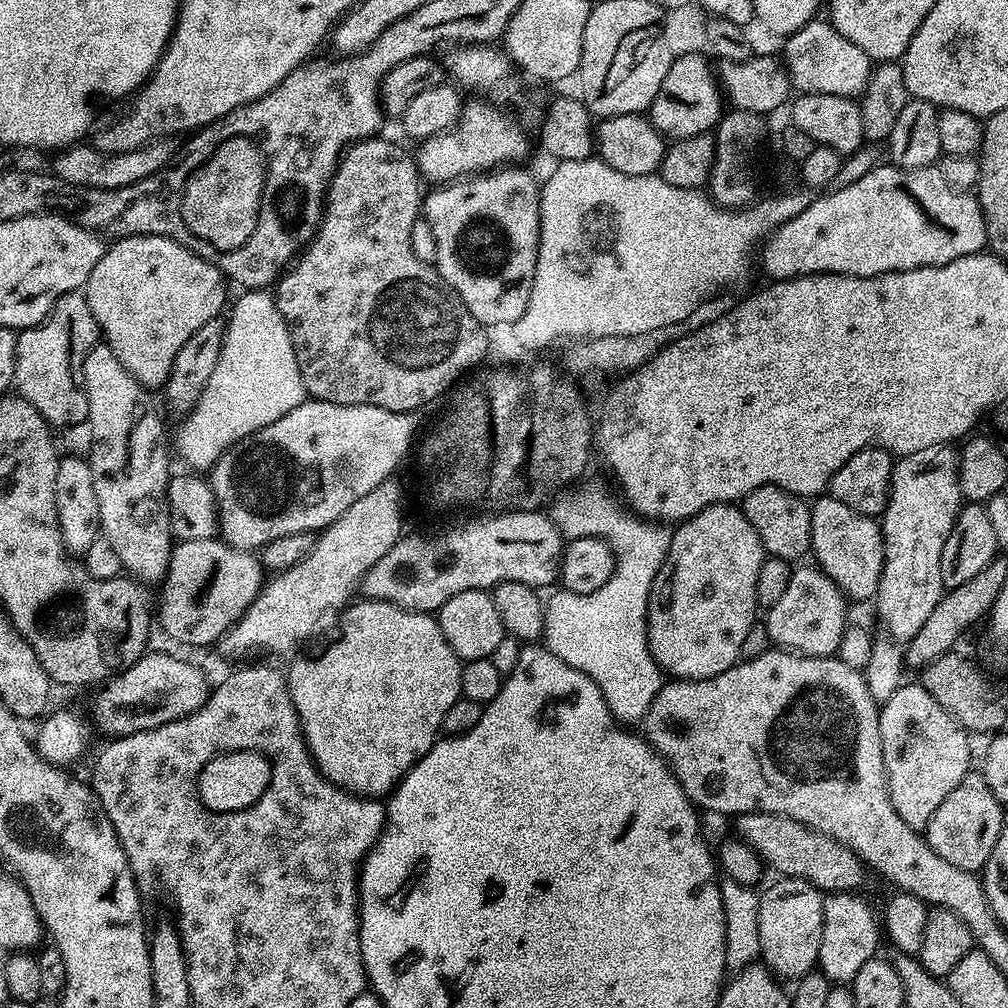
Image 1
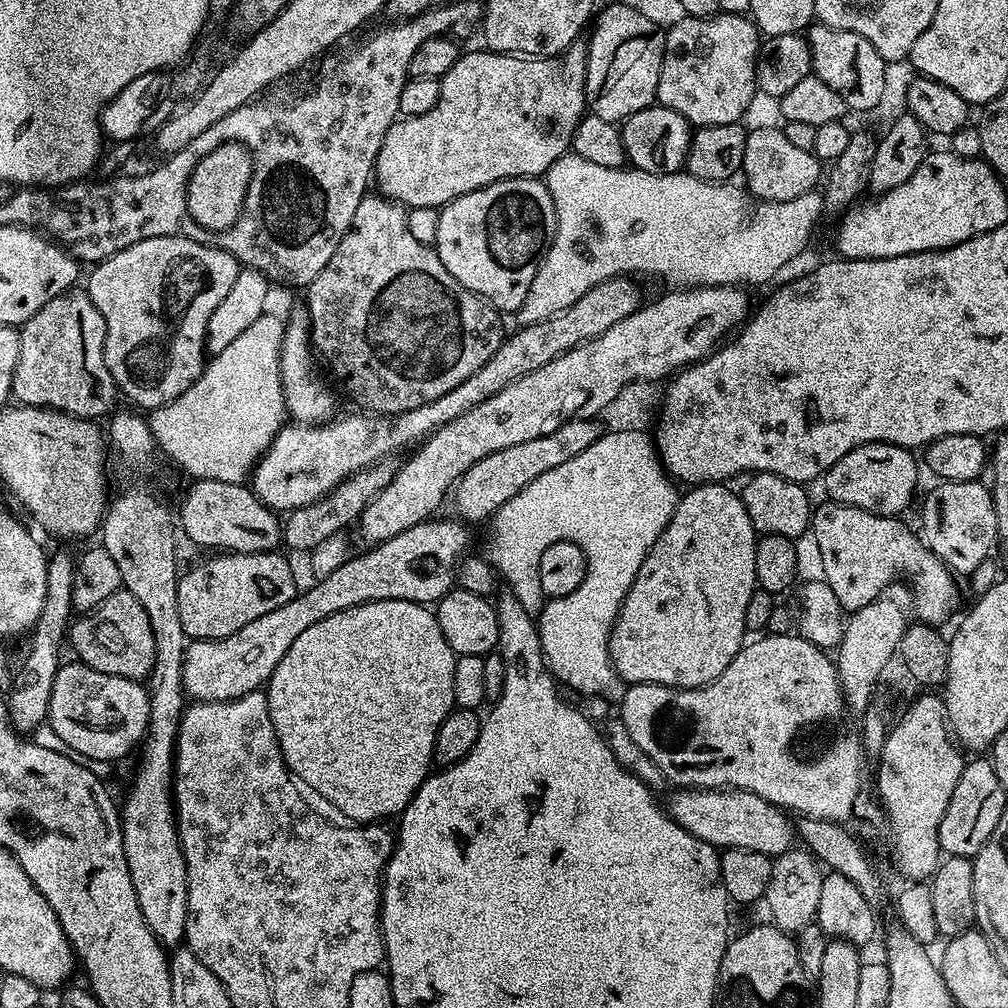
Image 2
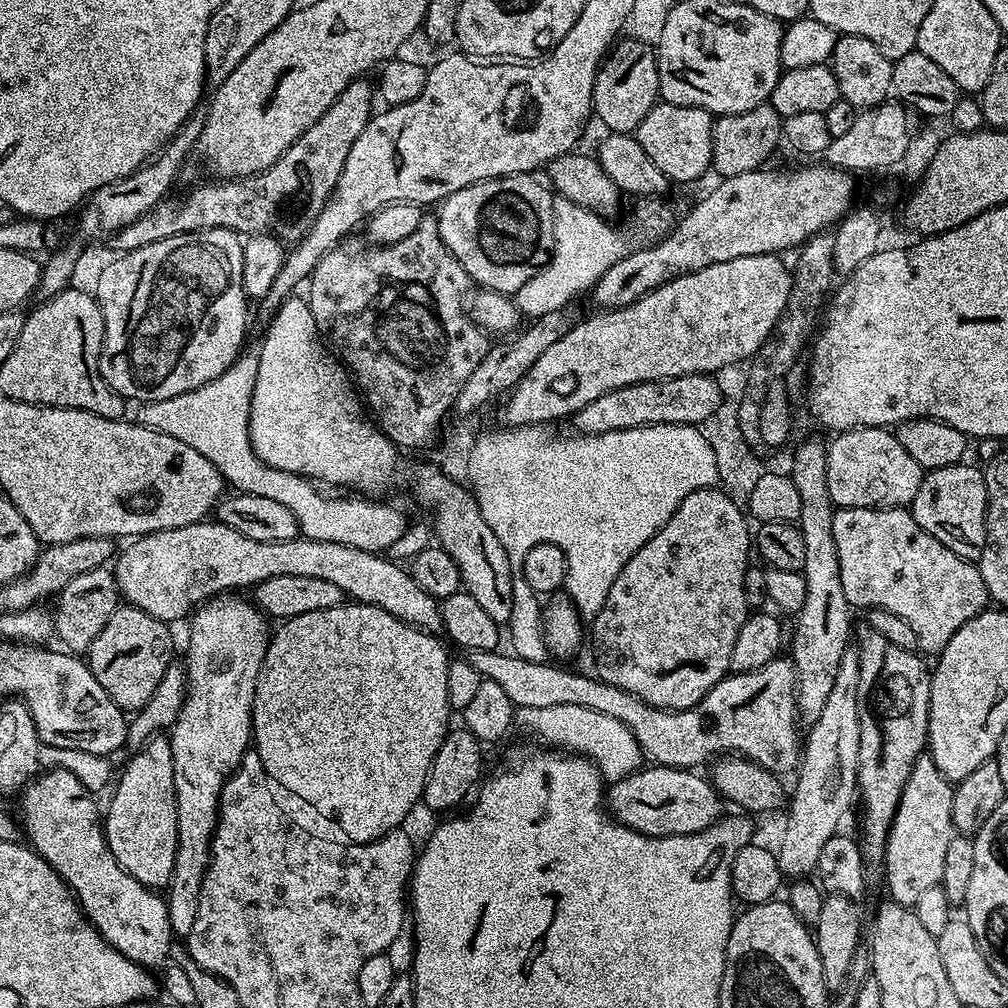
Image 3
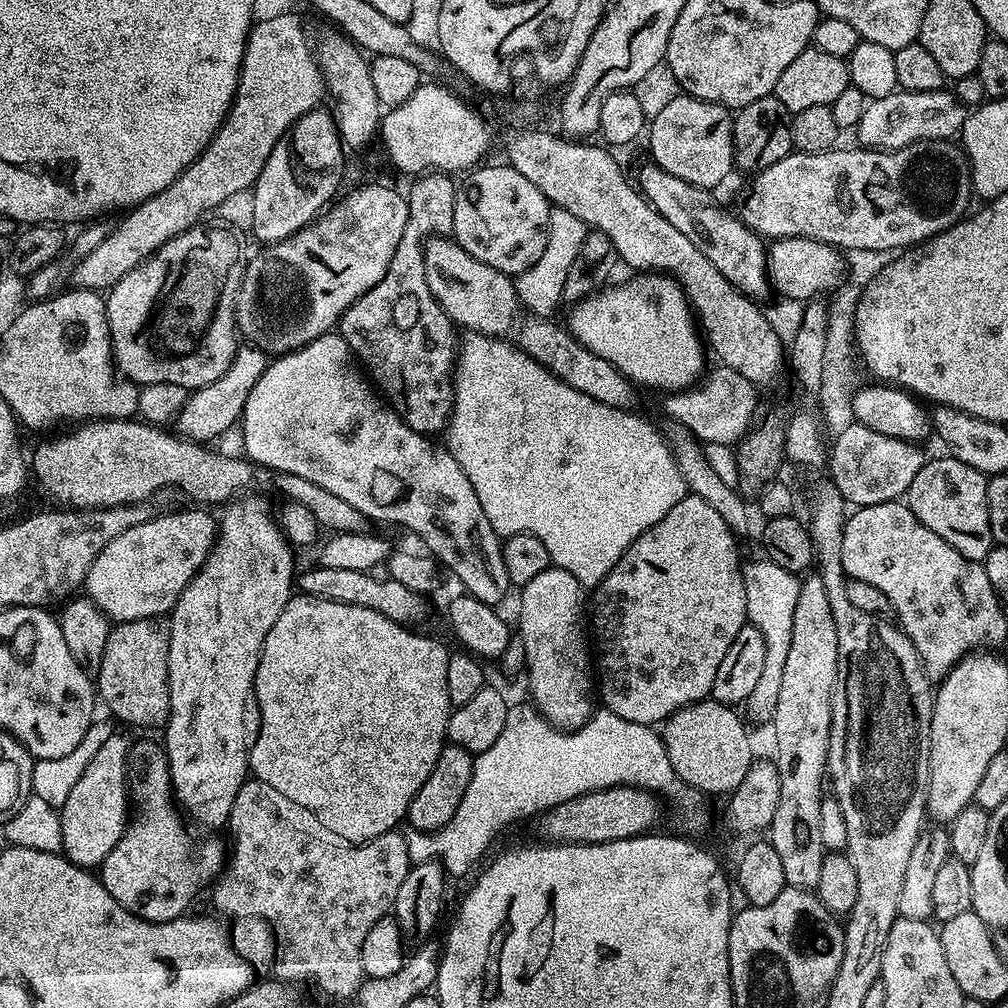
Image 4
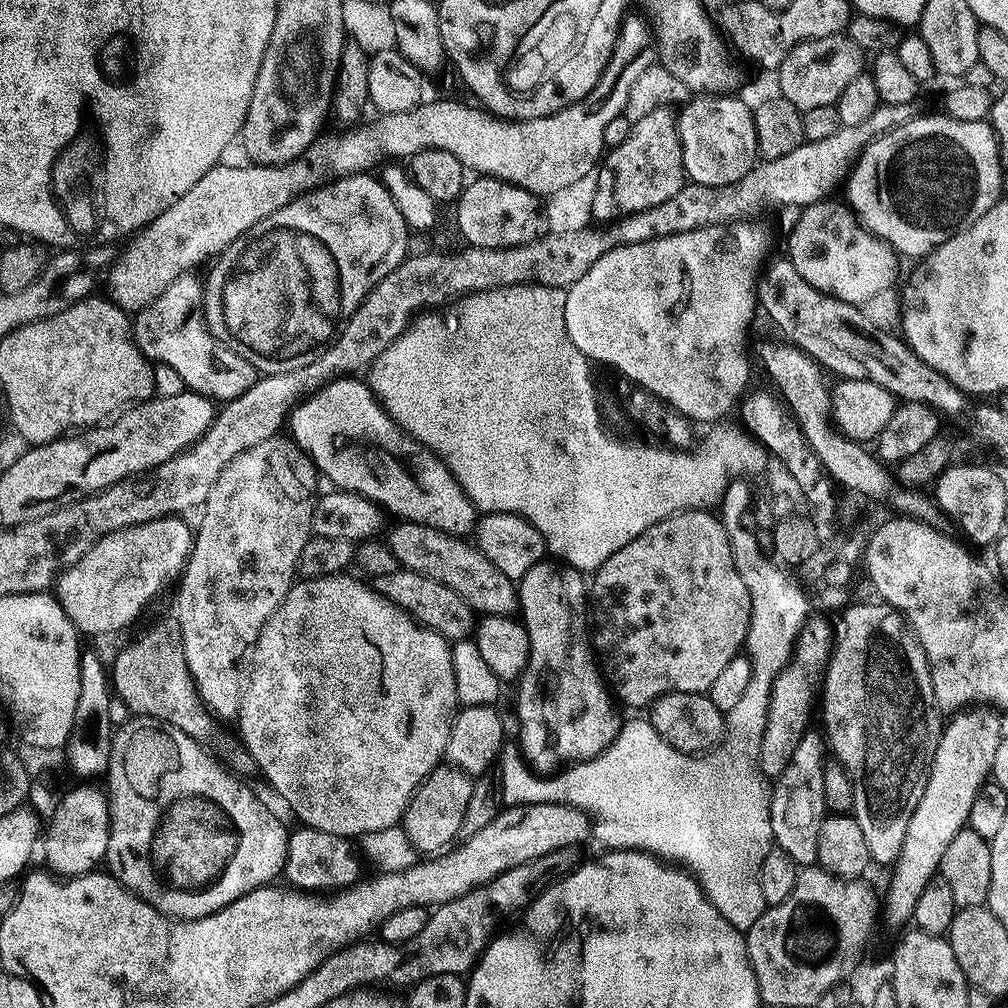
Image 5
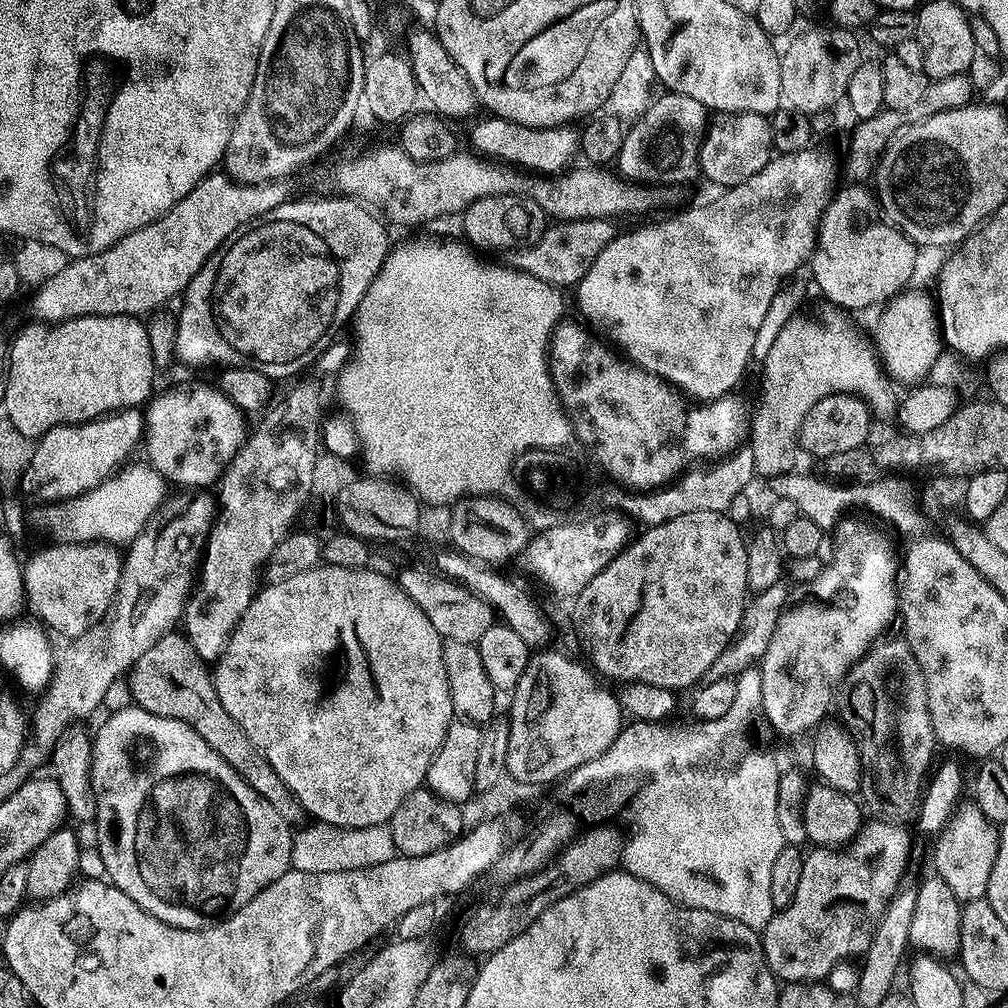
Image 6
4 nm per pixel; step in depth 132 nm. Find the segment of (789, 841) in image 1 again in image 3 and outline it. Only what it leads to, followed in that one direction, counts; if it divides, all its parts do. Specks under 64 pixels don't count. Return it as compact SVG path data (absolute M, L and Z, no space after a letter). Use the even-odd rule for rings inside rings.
M652 766L652 769L632 772L622 780L617 780L607 789L606 808L611 819L618 824L625 824L636 832L647 836L685 836L709 828L713 822L721 819L720 804L722 797L712 786L711 779L700 777L696 770L673 770L663 766Z

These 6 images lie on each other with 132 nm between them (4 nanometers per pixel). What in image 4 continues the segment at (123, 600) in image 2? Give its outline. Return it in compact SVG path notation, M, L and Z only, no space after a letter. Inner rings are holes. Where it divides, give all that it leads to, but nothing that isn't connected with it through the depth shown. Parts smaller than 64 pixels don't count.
M153 618L151 620L126 620L117 623L112 629L112 633L106 638L106 650L102 650L102 662L100 668L94 674L94 687L98 693L99 699L121 720L124 724L133 724L136 728L152 728L163 725L168 719L170 710L170 686L168 685L168 651L170 650L169 625L163 619Z

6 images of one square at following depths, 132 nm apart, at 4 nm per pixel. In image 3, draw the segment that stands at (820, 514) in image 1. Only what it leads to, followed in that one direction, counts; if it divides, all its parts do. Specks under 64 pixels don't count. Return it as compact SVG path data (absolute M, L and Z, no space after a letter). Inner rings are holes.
M836 508L834 511L834 546L838 546L842 594L846 594L848 605L856 610L859 608L862 608L861 610L884 608L887 611L892 611L899 618L902 618L903 622L910 624L914 634L917 635L918 648L921 653L939 654L946 646L946 642L950 642L950 638L954 638L954 634L958 634L958 630L963 624L970 622L970 618L974 618L979 612L985 611L989 607L990 597L986 590L986 582L982 582L979 567L973 561L963 560L958 554L954 554L954 550L942 546L942 542L938 542L938 538L934 538L934 534L922 530L922 526L918 526L918 522L914 522L912 513L908 508Z

